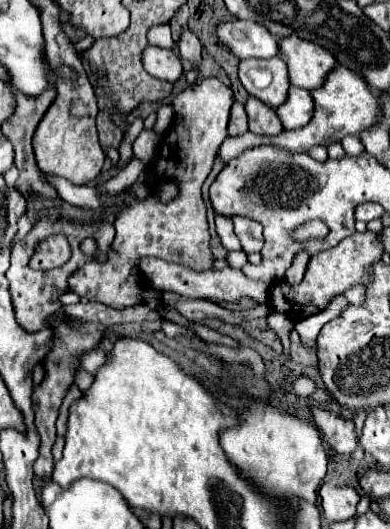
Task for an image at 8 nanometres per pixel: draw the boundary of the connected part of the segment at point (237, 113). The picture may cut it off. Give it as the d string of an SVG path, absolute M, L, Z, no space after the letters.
M234 103L230 111L230 123L228 123L228 135L242 135L248 131L248 119L242 103Z

